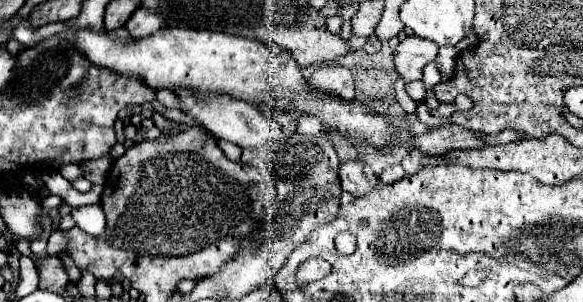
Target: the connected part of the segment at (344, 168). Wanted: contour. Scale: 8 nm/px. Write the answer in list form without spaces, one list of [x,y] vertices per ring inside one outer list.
[[[345,161],[339,165],[339,179],[343,191],[363,197],[377,185],[377,177],[373,169],[363,161]]]

